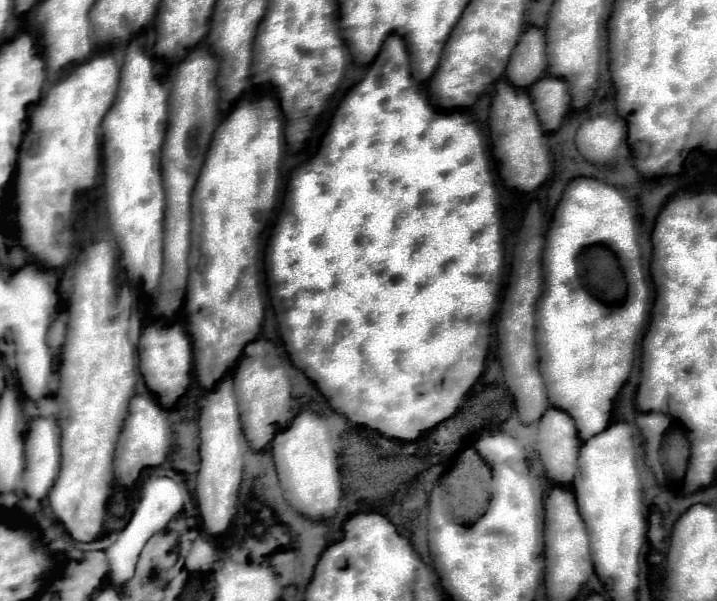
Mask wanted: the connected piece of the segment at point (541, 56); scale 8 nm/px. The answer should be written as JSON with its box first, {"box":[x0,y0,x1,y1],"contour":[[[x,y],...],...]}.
{"box":[505,28,545,88],"contour":[[[527,28],[511,54],[505,80],[515,88],[529,88],[533,82],[545,76],[545,70],[545,30]]]}

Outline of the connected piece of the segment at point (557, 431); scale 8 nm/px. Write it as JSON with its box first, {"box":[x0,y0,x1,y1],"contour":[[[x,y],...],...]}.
{"box":[537,408,579,486],"contour":[[[549,408],[539,420],[537,452],[543,464],[545,478],[555,486],[571,486],[575,476],[575,456],[579,454],[579,438],[569,414]]]}

